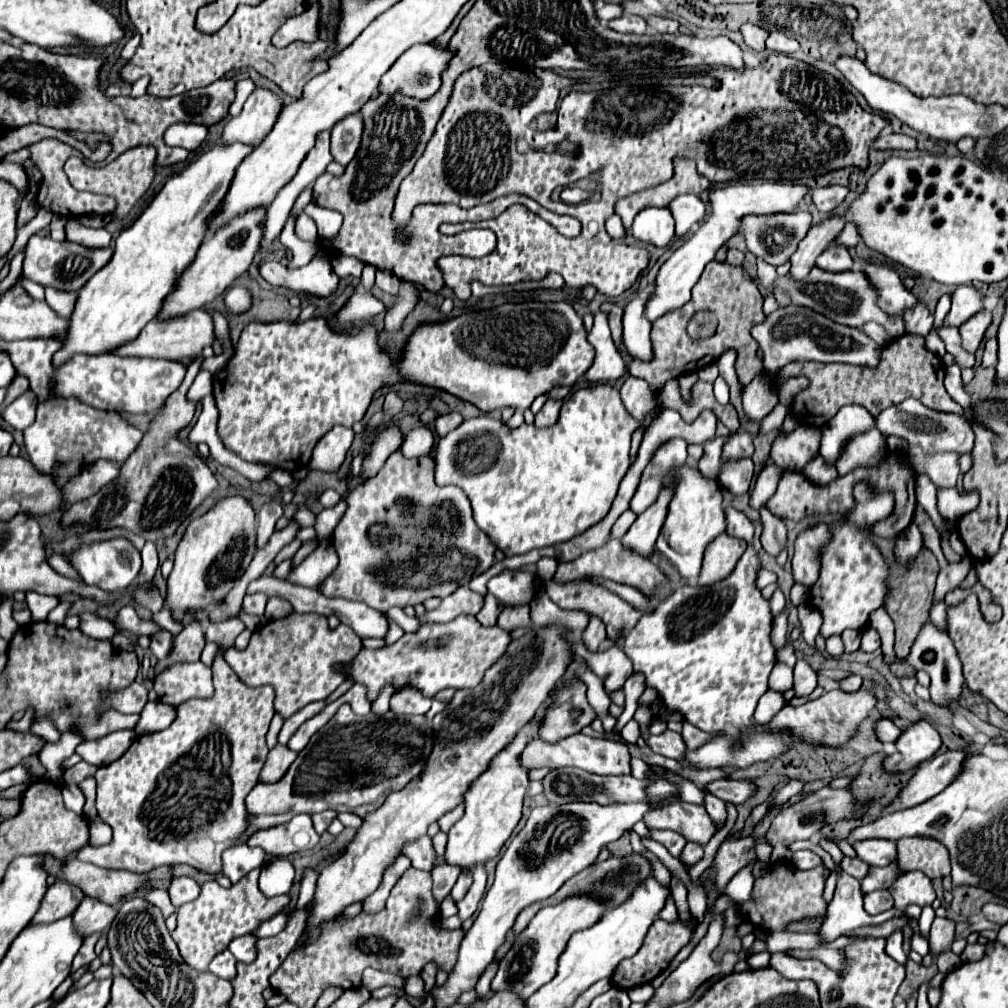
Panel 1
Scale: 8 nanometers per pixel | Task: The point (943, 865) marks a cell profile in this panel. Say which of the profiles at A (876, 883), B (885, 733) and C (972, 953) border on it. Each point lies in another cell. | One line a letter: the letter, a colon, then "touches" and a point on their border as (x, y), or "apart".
A: touches (899, 867)
B: apart
C: apart

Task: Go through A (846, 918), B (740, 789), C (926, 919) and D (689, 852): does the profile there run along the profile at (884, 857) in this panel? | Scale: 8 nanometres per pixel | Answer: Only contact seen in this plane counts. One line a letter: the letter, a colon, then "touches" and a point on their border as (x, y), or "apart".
A: apart
B: apart
C: apart
D: apart

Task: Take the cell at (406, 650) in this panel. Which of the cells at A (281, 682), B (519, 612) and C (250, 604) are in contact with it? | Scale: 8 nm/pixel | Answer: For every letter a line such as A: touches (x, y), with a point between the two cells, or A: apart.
A: touches (350, 663)
B: touches (503, 628)
C: apart

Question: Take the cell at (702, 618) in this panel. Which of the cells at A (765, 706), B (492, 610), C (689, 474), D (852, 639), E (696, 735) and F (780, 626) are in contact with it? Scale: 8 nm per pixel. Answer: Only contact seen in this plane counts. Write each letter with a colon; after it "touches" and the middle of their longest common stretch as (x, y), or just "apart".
A: touches (756, 706)
B: apart
C: touches (725, 518)
D: apart
E: touches (701, 729)
F: touches (770, 635)

